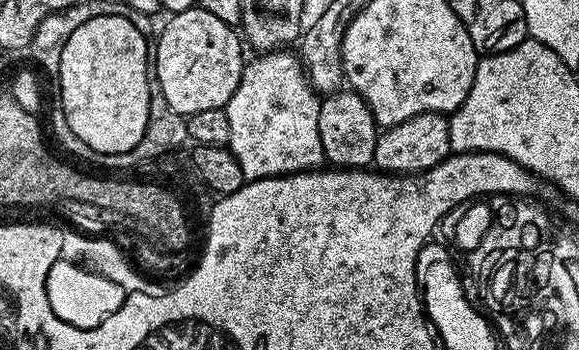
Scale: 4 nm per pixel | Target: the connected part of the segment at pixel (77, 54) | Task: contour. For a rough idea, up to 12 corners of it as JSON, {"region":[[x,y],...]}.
{"region":[[123,16],[66,37],[59,108],[93,153],[145,127],[150,44]]}

